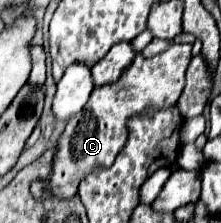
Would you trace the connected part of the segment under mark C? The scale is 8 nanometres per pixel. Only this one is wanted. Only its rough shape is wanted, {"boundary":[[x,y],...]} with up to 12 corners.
{"boundary":[[191,45],[141,55],[69,119],[49,191],[59,199],[127,141],[125,121],[175,105]]}

